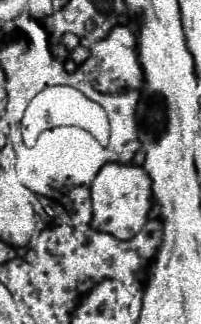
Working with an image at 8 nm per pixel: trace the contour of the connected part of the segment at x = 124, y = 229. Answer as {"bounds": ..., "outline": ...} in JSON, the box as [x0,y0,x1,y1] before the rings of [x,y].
{"bounds":[90,163,150,239],"outline":[[[106,163],[92,181],[92,221],[90,227],[118,239],[134,237],[146,223],[150,209],[150,179],[142,167]]]}

